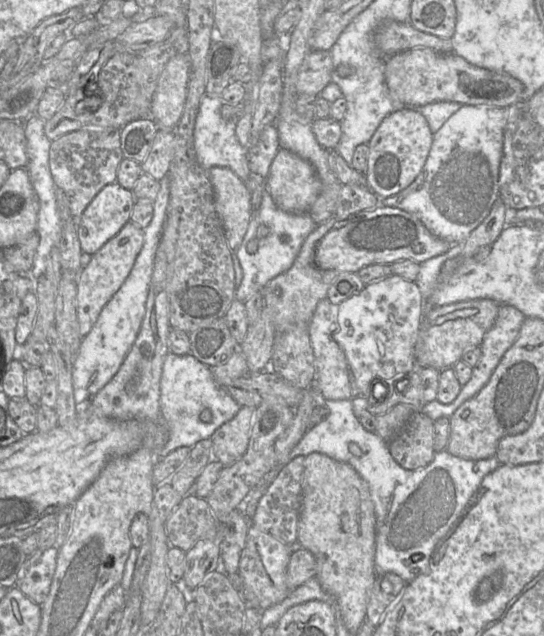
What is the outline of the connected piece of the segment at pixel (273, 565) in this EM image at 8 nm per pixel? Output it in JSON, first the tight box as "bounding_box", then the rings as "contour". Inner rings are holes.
{"bounding_box":[238,525,292,609],"contour":[[[250,525],[246,546],[241,552],[238,573],[247,591],[251,591],[259,600],[259,608],[265,609],[283,601],[292,591],[287,585],[286,573],[292,551],[290,546],[279,541],[257,527]]]}

